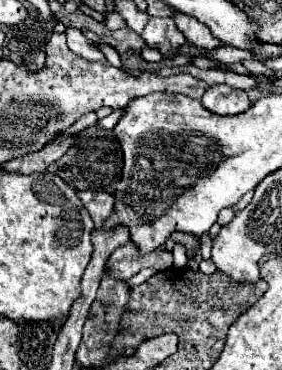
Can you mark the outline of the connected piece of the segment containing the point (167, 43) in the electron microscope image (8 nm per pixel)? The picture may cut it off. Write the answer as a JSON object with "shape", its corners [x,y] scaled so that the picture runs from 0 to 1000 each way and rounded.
{"shape":[[[532,46],[504,84],[504,105],[582,154],[624,149],[624,132],[660,116],[660,100],[624,73],[617,46]]]}

